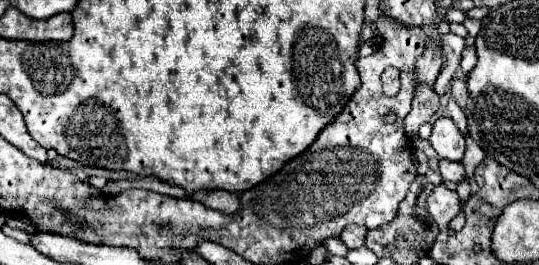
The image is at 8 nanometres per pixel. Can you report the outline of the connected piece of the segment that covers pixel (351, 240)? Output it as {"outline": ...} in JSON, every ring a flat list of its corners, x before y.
{"outline":[[348,225,342,233,340,233,340,239,344,241,344,245,348,249,358,249,364,245,364,235,366,235,366,227,360,227,360,225]]}

